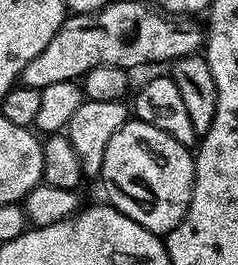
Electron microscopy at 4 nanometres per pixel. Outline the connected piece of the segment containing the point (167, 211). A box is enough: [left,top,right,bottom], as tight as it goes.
[98,118,196,234]

